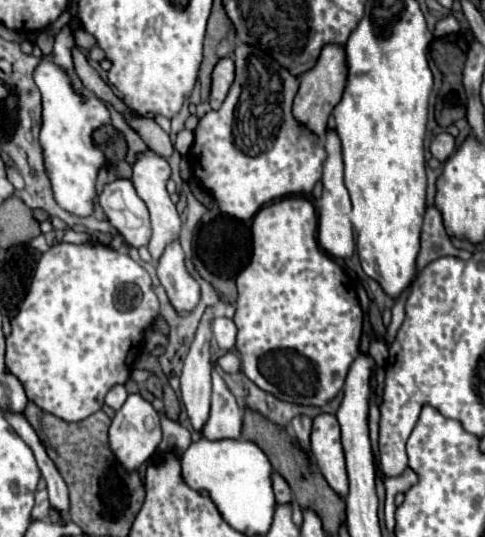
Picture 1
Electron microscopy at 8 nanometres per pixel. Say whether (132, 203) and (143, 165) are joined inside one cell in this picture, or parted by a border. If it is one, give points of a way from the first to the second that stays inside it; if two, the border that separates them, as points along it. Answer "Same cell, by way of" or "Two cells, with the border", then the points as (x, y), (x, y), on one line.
Two cells, with the border (129, 177), (133, 185), (135, 185), (139, 197), (147, 204), (147, 209), (150, 213), (152, 233), (150, 234), (147, 246)

